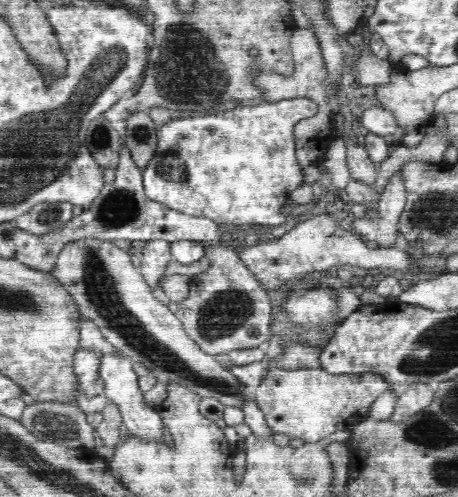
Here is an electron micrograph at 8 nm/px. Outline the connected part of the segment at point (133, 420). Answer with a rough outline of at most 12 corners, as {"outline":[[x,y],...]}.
{"outline":[[103,354],[99,378],[128,435],[161,440],[129,358]]}

